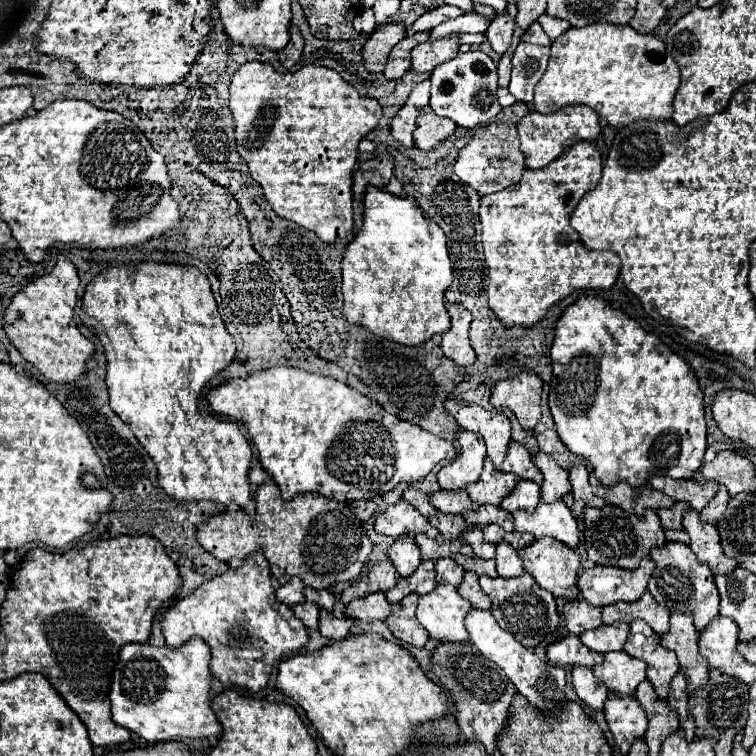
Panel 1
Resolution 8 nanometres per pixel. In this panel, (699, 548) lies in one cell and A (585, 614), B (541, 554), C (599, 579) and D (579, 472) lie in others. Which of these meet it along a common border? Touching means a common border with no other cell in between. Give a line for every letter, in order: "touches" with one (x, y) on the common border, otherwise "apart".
A: apart
B: apart
C: apart
D: apart

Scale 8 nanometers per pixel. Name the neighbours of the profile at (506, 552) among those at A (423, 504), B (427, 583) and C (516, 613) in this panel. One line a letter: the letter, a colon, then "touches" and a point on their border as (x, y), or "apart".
A: apart
B: apart
C: touches (510, 577)

